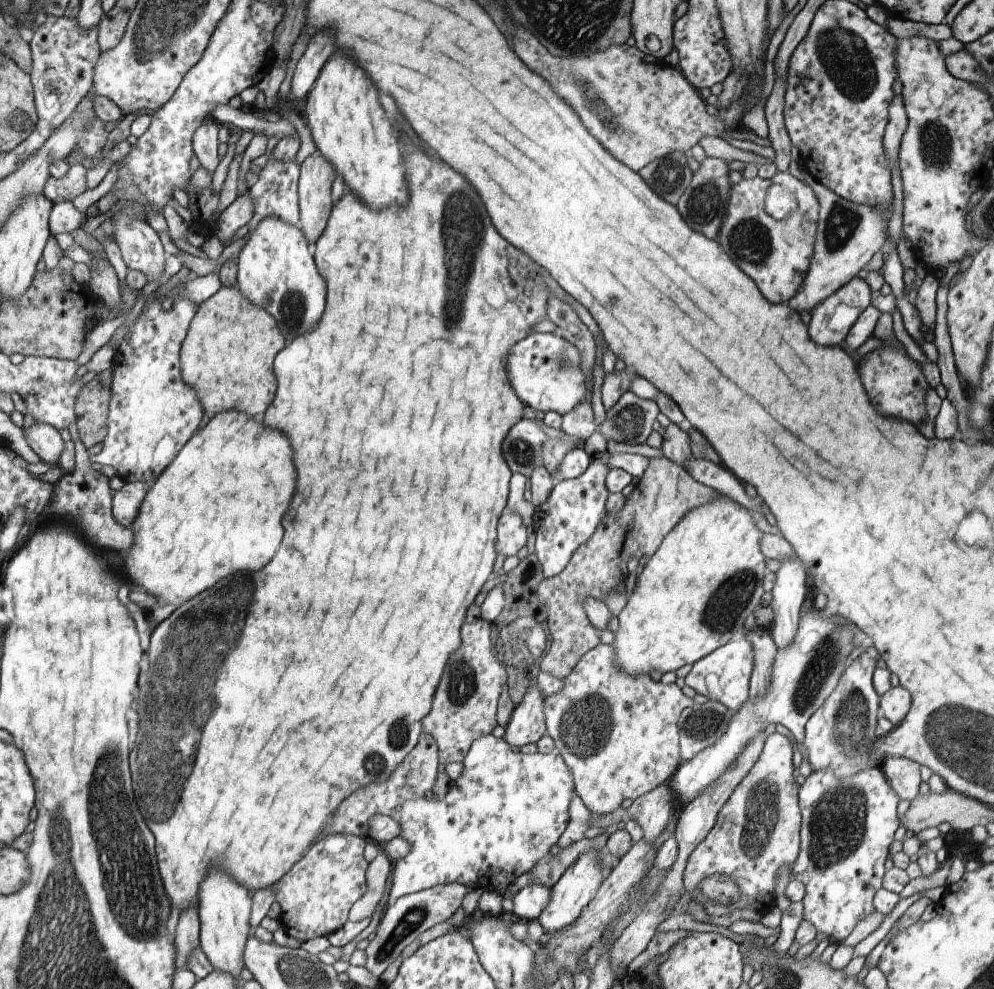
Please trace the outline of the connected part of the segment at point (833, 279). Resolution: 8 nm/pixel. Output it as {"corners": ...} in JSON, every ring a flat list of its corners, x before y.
{"corners":[[803,171,800,178,814,191,820,208,814,250,805,282,786,303,798,313,802,310,811,311,835,290,842,288,854,277,863,275,874,254,882,250,887,237,885,233,887,216,882,209,839,197,818,182,808,171]]}

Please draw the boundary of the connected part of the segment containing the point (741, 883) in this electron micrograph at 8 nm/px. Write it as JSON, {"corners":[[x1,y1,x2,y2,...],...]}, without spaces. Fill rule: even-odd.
{"corners":[[777,732,767,736,758,760,727,798,712,830,687,858,683,874,684,888,697,903,702,904,708,916,722,916,743,908,767,911,776,902,776,870,786,865,790,870,793,868,800,850,801,829,799,785,794,780,792,765,793,744,792,736],[713,874,730,877,731,881,738,883,741,898,737,903,728,907,704,898,698,890,698,883]]}

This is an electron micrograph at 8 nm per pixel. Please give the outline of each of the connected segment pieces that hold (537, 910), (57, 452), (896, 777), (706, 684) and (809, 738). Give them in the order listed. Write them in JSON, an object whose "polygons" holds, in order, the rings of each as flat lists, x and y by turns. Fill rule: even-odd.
{"polygons":[[[529,885,520,890,512,899,514,910,511,917,515,920,536,920,551,899,551,888,546,885]],[[32,421,32,424,27,429,23,430,22,428,21,431,28,446,36,452,42,461,58,463,65,442,56,428,46,423]],[[888,757,880,764,890,786,897,792,899,800,914,800,921,783,920,765,904,757]],[[741,635,695,662,690,673,685,677,685,684,694,688,698,694,706,696,710,701,718,701,731,711,738,712,750,698,749,682,754,661,753,644,748,637]],[[873,646,856,657,844,669,832,694,805,724,802,744,796,746,814,771,830,768,834,775,844,778,877,765,871,758,871,748,878,738,876,727,880,696,873,685,873,672,879,658,879,652]]]}

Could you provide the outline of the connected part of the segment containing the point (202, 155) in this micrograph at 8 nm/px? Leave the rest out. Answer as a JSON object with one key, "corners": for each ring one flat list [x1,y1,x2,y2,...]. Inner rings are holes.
{"corners":[[210,118,198,128,194,137,195,155,199,158,201,165,212,173,216,170,221,159,218,153,220,127,216,120]]}

